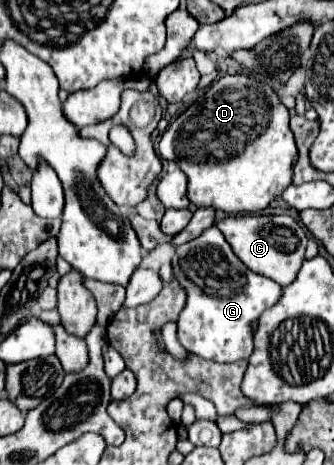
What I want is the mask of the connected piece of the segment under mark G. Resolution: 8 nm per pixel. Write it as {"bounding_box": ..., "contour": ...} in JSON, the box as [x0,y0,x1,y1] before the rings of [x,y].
{"bounding_box":[173,226,283,362],"contour":[[[217,226],[207,228],[199,238],[175,248],[173,256],[173,274],[181,288],[187,292],[187,302],[183,312],[179,314],[179,326],[177,326],[177,340],[179,344],[205,360],[213,362],[235,362],[235,360],[247,360],[253,352],[253,324],[259,320],[259,316],[275,306],[279,302],[283,288],[273,282],[267,276],[251,272],[231,250],[229,242],[221,234]]]}

